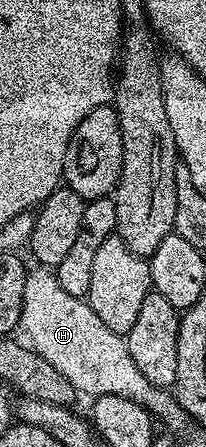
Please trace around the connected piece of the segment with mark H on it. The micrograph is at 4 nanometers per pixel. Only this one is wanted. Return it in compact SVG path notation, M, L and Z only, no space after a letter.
M34 267L27 272L20 329L26 332L25 340L30 348L48 359L48 363L52 363L52 367L56 367L79 394L90 393L91 398L124 395L124 399L132 399L132 403L144 406L159 422L187 420L173 392L158 389L140 375L140 367L136 367L128 351L125 336L108 331L96 311L92 311L89 301L68 295L68 291L60 287L57 272L46 267Z

